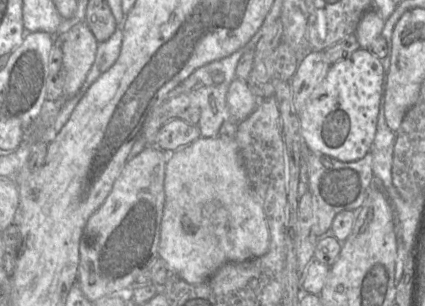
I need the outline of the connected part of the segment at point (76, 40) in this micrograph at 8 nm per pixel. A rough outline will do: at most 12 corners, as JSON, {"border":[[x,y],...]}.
{"border":[[86,21],[58,34],[66,71],[62,100],[75,96],[99,43]]}

